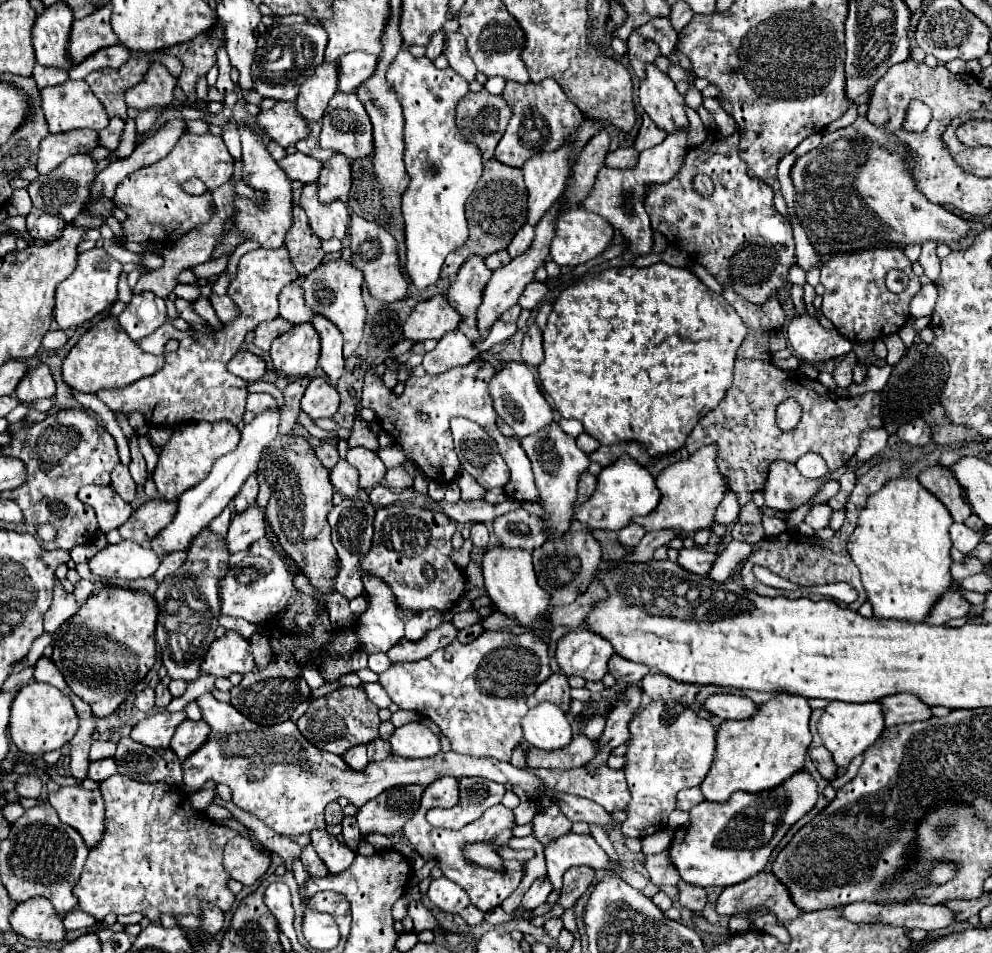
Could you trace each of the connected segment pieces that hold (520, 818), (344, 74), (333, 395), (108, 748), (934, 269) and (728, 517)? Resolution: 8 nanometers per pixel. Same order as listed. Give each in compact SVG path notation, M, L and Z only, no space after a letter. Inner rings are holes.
M533 801L520 802L513 810L517 825L525 825L533 819L537 813L536 804Z
M365 52L341 56L341 92L355 92L357 86L369 80L377 68L377 60L377 56Z
M313 378L305 390L301 408L311 418L331 418L339 408L339 392L325 378Z
M93 742L91 752L89 752L89 762L111 758L113 750L117 750L117 746L113 742Z
M925 242L923 252L921 252L921 258L919 258L919 264L923 266L925 276L927 276L931 282L935 282L935 280L939 278L939 272L941 272L941 260L937 258L935 248L937 248L937 246L935 246L933 242Z
M725 494L725 498L721 500L721 504L717 506L717 512L715 512L715 524L723 524L723 526L729 526L731 522L735 522L739 516L739 502L737 498L733 498L733 494Z

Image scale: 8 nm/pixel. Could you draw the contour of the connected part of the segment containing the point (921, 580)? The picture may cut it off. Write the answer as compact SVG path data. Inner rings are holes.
M897 478L887 482L885 488L871 494L865 510L859 516L857 528L849 538L847 550L861 572L863 586L867 590L867 600L873 606L873 616L879 620L907 620L907 622L925 622L933 606L939 598L949 592L951 586L951 538L949 528L953 518L933 494L925 492L925 488L915 478Z

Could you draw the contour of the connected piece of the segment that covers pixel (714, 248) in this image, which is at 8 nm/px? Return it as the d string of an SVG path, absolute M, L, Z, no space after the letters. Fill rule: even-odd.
M709 132L707 140L691 148L685 166L681 174L669 182L669 184L653 184L649 186L647 198L645 198L647 214L651 216L651 226L665 236L667 242L679 240L679 246L701 266L705 266L717 282L729 284L739 296L749 300L751 304L765 304L775 292L781 292L787 288L787 274L793 264L797 264L795 256L795 242L793 242L793 230L785 216L781 216L775 210L773 204L773 190L765 186L759 178L751 178L745 170L745 164L739 160L739 138L733 136L721 136L719 132ZM695 174L707 174L713 180L713 194L701 196L693 188Z

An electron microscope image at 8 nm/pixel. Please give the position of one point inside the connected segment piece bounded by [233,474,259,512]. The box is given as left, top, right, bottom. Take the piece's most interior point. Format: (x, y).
(245, 498)

